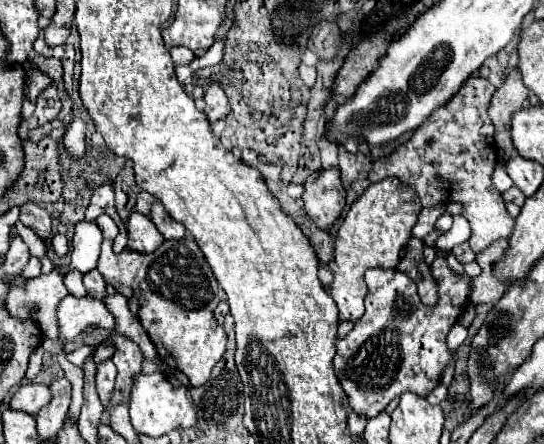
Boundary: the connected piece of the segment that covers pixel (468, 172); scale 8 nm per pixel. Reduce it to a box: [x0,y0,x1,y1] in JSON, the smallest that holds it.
[369,77,515,253]

